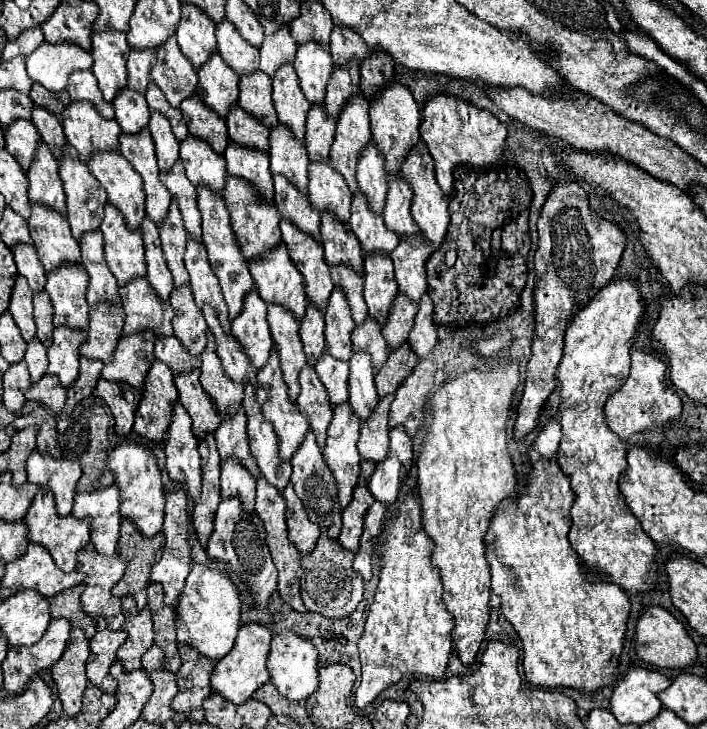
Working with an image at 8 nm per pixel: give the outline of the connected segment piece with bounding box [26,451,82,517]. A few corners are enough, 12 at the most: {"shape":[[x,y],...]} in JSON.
{"shape":[[34,451],[26,463],[28,481],[50,489],[56,511],[72,511],[78,461],[52,459]]}

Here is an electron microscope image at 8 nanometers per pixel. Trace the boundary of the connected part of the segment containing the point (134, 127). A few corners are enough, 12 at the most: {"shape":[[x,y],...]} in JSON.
{"shape":[[124,89],[112,105],[122,131],[148,127],[144,95]]}

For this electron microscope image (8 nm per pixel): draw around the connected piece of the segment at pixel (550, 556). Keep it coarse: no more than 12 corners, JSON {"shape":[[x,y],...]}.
{"shape":[[554,419],[486,535],[526,681],[618,679],[630,601],[586,581]]}

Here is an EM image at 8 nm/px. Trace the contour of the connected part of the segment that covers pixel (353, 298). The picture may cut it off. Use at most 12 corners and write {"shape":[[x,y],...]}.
{"shape":[[344,265],[330,269],[332,283],[344,289],[354,323],[364,323],[364,279]]}

